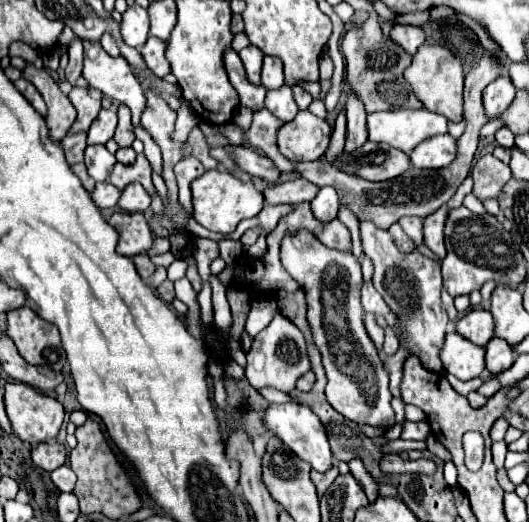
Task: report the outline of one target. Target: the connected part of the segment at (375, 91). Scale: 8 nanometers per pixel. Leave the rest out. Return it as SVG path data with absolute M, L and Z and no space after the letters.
M369 16L363 26L351 28L343 36L341 48L347 62L347 82L351 84L351 90L357 94L369 114L379 110L423 108L421 100L417 100L413 88L403 76L405 68L411 64L411 56L381 32L377 16Z

